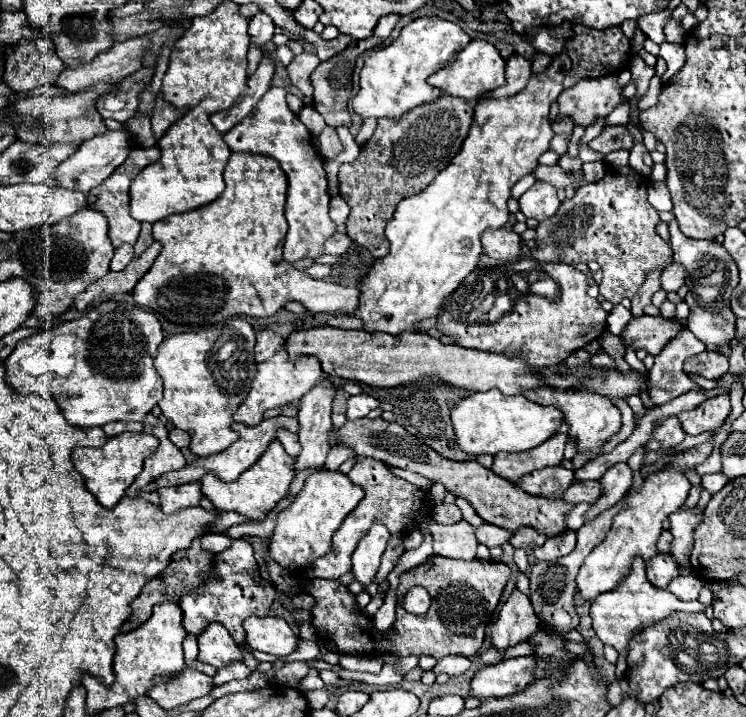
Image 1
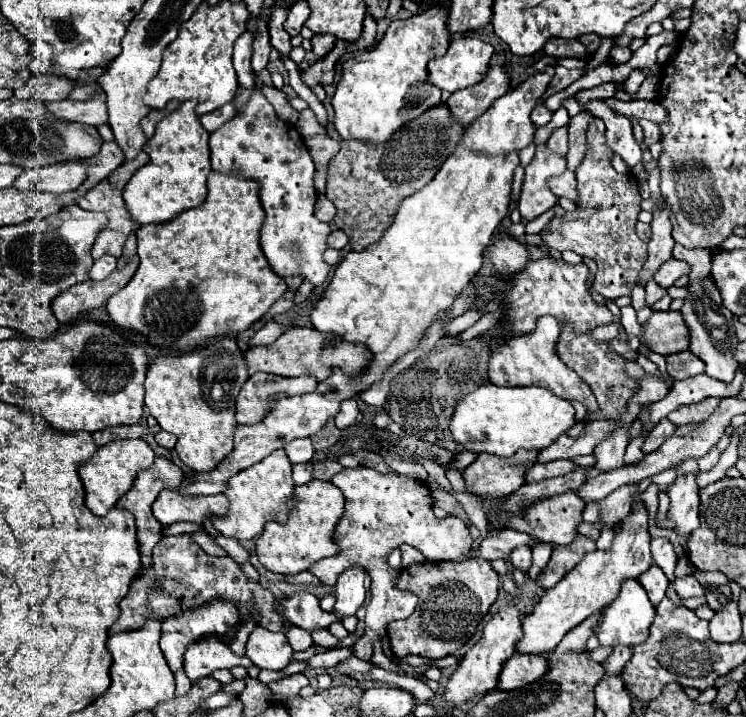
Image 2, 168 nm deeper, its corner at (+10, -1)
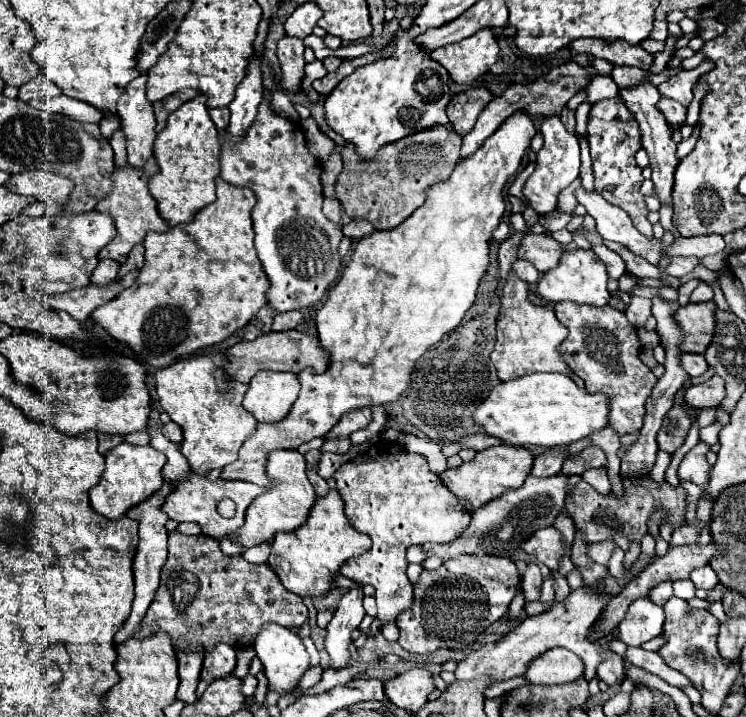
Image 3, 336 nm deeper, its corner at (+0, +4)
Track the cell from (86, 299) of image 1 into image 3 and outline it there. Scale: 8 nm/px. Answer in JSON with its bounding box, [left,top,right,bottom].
[45,270,139,322]

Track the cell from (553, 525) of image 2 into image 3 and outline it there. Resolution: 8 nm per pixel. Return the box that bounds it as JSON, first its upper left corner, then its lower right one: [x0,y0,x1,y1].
[565,478,685,542]

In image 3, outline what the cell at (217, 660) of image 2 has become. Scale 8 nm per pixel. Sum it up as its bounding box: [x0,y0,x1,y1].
[197,644,235,696]

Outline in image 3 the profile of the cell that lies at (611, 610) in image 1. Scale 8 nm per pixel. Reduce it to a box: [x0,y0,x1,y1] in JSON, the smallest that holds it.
[617,596,665,646]

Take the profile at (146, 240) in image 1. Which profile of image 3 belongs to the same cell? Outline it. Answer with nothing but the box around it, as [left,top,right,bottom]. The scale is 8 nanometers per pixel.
[119,244,145,276]

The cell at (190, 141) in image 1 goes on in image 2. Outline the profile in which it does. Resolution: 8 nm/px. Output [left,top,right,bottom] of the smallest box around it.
[123,101,209,225]

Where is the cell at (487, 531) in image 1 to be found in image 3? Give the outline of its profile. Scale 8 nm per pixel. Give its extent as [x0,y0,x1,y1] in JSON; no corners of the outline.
[521,526,563,570]

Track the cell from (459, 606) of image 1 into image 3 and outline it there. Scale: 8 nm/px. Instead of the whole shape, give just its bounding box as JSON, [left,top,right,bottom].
[399,556,521,654]

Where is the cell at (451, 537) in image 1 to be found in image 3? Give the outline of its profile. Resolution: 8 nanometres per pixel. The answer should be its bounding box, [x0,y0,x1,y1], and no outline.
[333,442,471,626]

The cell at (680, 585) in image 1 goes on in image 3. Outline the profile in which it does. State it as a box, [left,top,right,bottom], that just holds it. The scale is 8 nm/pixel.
[691,566,719,590]

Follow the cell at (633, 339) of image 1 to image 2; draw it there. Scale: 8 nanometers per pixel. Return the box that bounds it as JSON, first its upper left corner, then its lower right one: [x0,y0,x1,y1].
[643,311,689,355]

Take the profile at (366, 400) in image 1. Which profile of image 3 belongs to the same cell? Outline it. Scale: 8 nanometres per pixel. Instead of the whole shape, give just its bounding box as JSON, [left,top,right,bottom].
[325,408,371,438]

